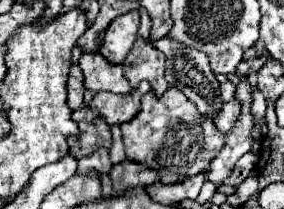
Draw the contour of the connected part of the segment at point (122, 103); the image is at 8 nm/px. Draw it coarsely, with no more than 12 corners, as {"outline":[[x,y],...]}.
{"outline":[[142,81],[130,95],[94,95],[72,119],[108,125],[128,123],[140,111],[140,99],[150,91]]}

